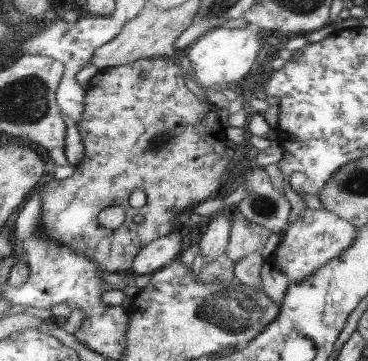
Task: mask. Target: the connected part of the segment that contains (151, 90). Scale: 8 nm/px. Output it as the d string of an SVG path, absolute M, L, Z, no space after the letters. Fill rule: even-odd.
M167 57L145 58L139 59L130 64L123 64L114 66L114 68L106 68L101 70L96 76L91 78L88 87L86 88L87 95L85 96L84 112L82 120L77 123L78 130L81 136L82 143L84 144L84 155L81 165L76 167L73 175L64 180L53 180L45 184L46 188L42 191L42 212L41 212L41 230L45 231L45 235L49 235L53 241L63 243L65 247L69 246L75 253L89 257L91 261L99 263L99 267L107 272L116 272L131 270L131 262L143 246L157 240L162 236L167 236L173 230L173 220L179 216L181 212L189 210L191 206L196 206L199 203L206 202L215 192L220 188L221 177L227 170L230 164L230 142L225 137L223 126L220 118L217 115L217 108L208 100L199 100L193 92L189 91L185 84L183 72L178 61L169 59ZM142 190L147 195L147 203L140 208L133 208L129 205L130 195L136 191ZM109 206L121 206L125 210L125 221L117 229L107 229L98 224L98 214L101 210L109 208Z

